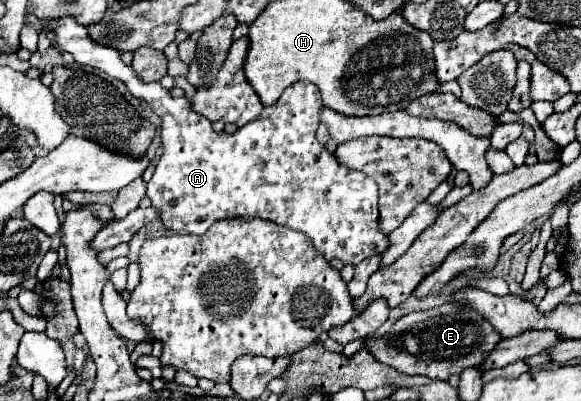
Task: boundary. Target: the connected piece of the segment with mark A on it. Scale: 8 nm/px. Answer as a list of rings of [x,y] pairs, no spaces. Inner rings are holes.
[[[44,17],[44,19],[40,19],[40,23],[42,23],[42,29],[44,29],[44,31],[48,31],[48,29],[54,25],[54,31],[52,31],[52,33],[56,35],[56,45],[58,45],[62,51],[72,53],[72,55],[74,55],[74,61],[78,61],[80,65],[96,67],[96,69],[108,73],[110,77],[120,79],[136,99],[146,101],[146,103],[154,109],[154,113],[160,117],[160,121],[162,121],[162,123],[160,123],[160,135],[162,135],[164,155],[162,155],[162,159],[158,161],[152,179],[148,181],[148,191],[146,191],[146,195],[150,197],[152,207],[160,209],[160,219],[162,219],[162,223],[164,223],[166,229],[176,231],[176,233],[196,233],[196,235],[200,235],[200,233],[206,233],[216,221],[222,221],[222,219],[252,219],[252,217],[254,217],[254,219],[266,219],[266,221],[284,225],[284,227],[288,227],[288,229],[306,233],[306,235],[314,241],[314,247],[324,255],[324,259],[328,259],[328,261],[330,261],[330,259],[340,259],[340,261],[346,263],[346,265],[358,265],[358,263],[362,263],[364,259],[368,259],[368,257],[372,257],[372,255],[378,255],[378,253],[382,253],[382,251],[386,251],[386,249],[390,247],[388,235],[382,233],[382,231],[380,231],[380,225],[378,225],[380,213],[378,213],[378,185],[376,185],[376,181],[374,181],[372,177],[368,177],[366,173],[362,173],[362,171],[354,171],[354,169],[348,169],[348,167],[340,165],[338,159],[328,153],[328,147],[326,147],[326,145],[320,145],[320,143],[316,141],[316,129],[318,129],[318,123],[320,123],[320,111],[322,111],[322,107],[324,107],[324,105],[322,105],[322,95],[320,95],[320,91],[318,91],[316,85],[312,85],[312,83],[308,83],[308,81],[294,83],[292,87],[288,87],[288,89],[282,93],[282,97],[278,99],[276,105],[264,107],[262,113],[260,113],[252,123],[246,123],[244,127],[240,127],[240,129],[238,129],[236,133],[232,133],[232,135],[228,135],[228,133],[224,133],[224,131],[216,133],[216,131],[212,129],[212,123],[210,123],[208,119],[204,119],[202,115],[198,115],[196,111],[192,111],[192,105],[190,105],[190,101],[188,101],[186,97],[174,99],[174,97],[170,95],[170,91],[164,89],[160,83],[144,83],[132,67],[124,65],[124,61],[120,59],[120,53],[118,53],[116,49],[92,41],[88,29],[86,29],[84,25],[80,25],[80,23],[76,23],[76,19],[72,19],[72,17]]]

